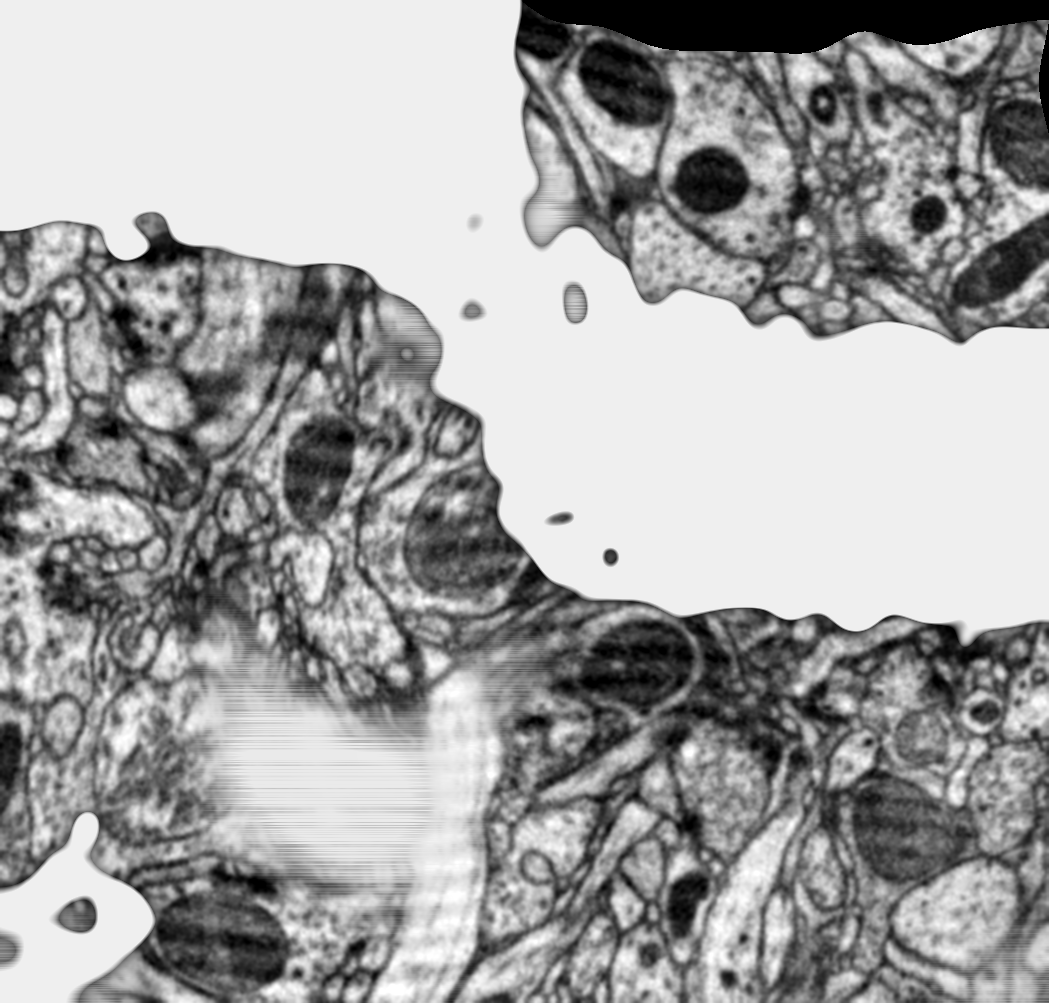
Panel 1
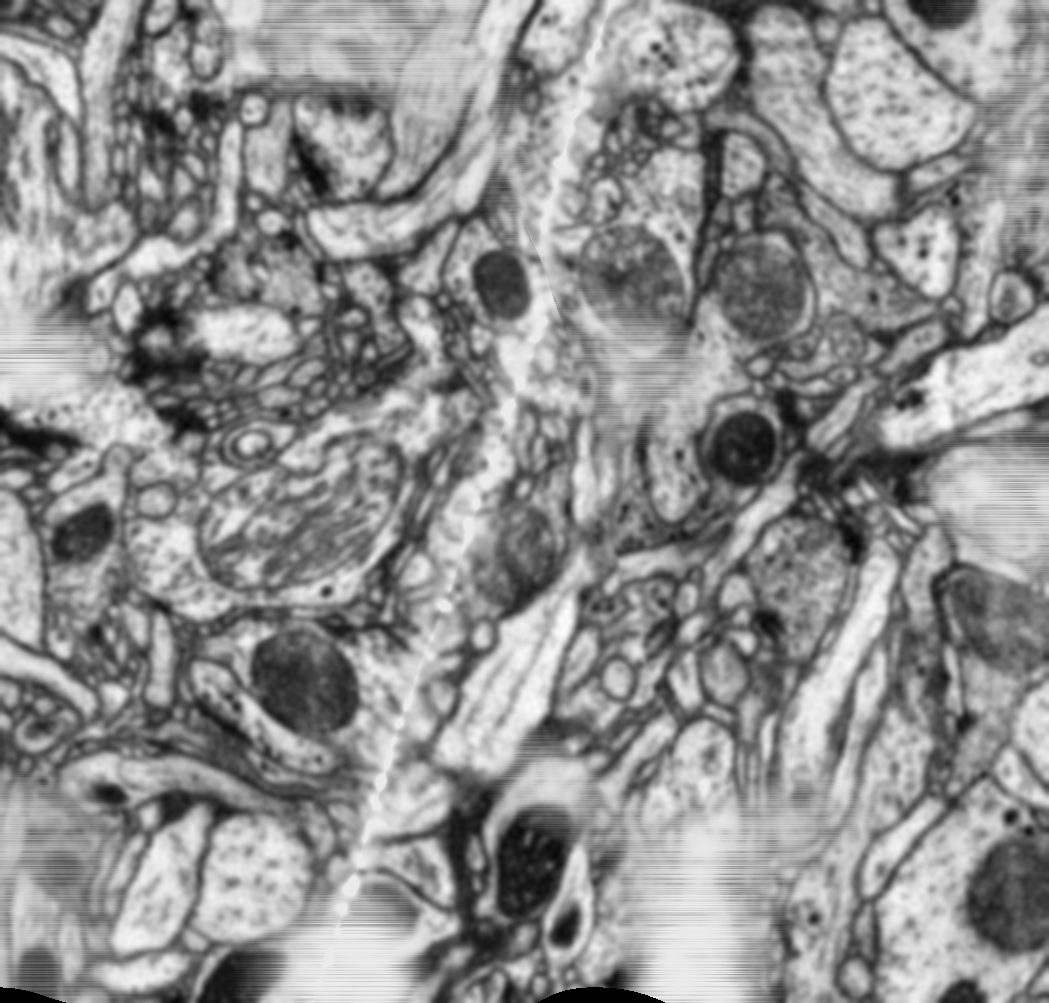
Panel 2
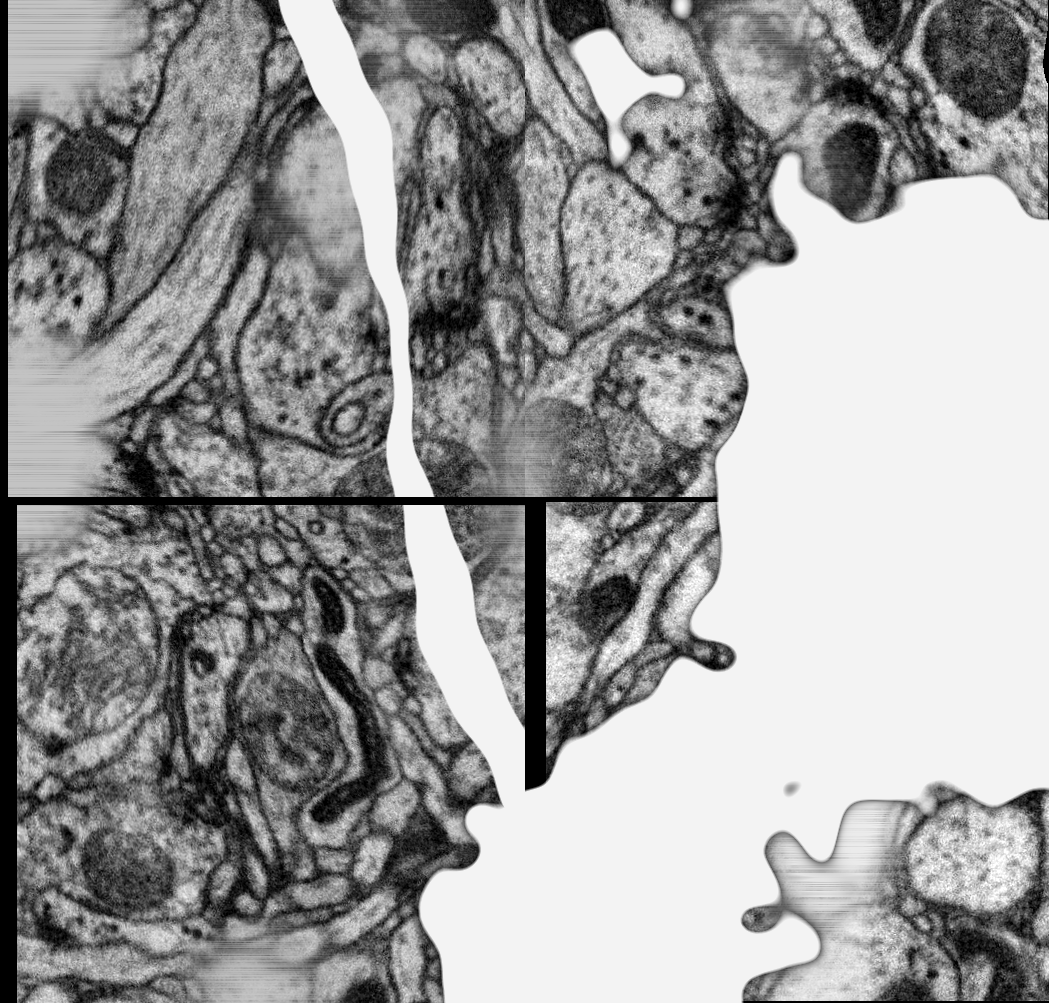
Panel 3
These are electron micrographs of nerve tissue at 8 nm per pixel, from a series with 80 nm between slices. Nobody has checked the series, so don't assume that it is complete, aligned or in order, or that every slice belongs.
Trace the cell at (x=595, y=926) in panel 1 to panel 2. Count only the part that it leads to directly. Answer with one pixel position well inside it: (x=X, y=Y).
(x=667, y=793)

